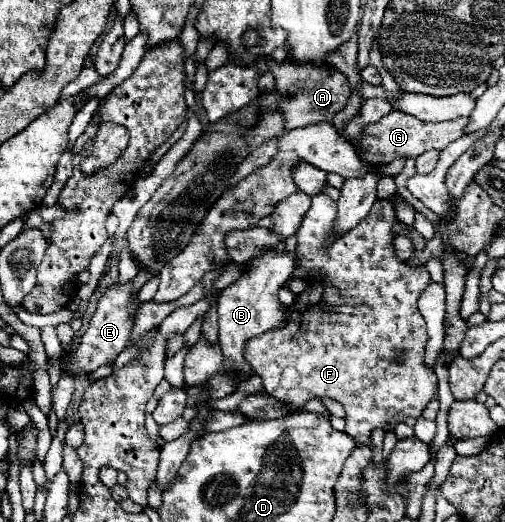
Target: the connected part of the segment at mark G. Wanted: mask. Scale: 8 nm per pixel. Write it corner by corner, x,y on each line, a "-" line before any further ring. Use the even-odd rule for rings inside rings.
392,110
386,118
378,124
370,124
366,128
366,136
362,138
362,148
366,148
366,158
370,162
394,162
396,158
416,158
428,150
444,150
450,142
464,136
464,128
468,126
470,118
456,118
450,122
422,122
410,114

